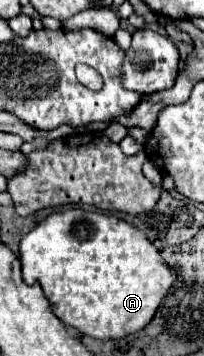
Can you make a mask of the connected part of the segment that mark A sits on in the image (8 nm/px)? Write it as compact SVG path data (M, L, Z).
M99 211L51 213L19 243L25 281L37 281L53 313L69 327L95 339L121 339L143 329L177 279L153 243L133 225Z

